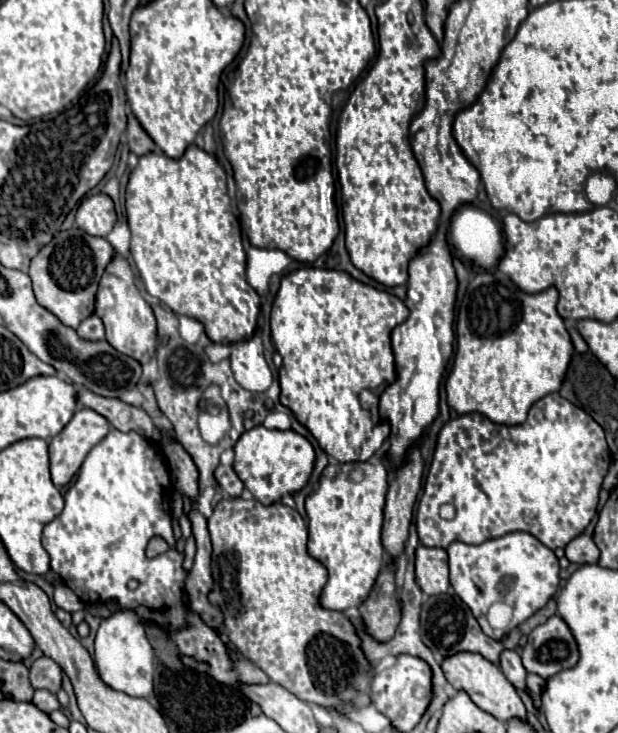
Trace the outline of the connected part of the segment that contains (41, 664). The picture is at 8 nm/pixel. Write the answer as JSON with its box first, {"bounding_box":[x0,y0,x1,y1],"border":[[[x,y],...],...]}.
{"bounding_box":[29,655,63,695],"border":[[[43,655],[37,661],[33,661],[29,669],[29,679],[31,679],[33,689],[47,689],[49,693],[57,695],[57,691],[61,689],[63,673],[61,673],[61,667],[53,659]]]}

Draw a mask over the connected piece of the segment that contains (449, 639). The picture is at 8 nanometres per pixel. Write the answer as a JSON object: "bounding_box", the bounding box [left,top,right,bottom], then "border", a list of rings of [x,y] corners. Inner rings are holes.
{"bounding_box":[421,593,557,663],"border":[[[443,593],[443,595],[431,595],[423,607],[421,607],[421,639],[423,643],[431,649],[431,653],[437,657],[437,661],[441,661],[447,655],[455,655],[459,651],[473,651],[473,653],[481,653],[485,659],[497,663],[499,661],[499,653],[503,649],[515,649],[518,646],[519,640],[522,636],[528,636],[531,631],[538,625],[544,623],[550,616],[555,614],[557,603],[552,598],[544,608],[539,610],[529,619],[521,623],[518,627],[513,629],[506,638],[501,641],[487,637],[477,619],[473,617],[471,609],[453,593]]]}

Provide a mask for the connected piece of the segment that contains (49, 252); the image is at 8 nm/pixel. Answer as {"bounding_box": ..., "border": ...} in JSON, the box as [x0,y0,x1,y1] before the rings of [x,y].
{"bounding_box":[29,227,115,329],"border":[[[79,227],[57,233],[31,261],[29,277],[33,279],[33,291],[39,305],[57,315],[67,327],[77,329],[85,317],[93,315],[99,279],[113,257],[115,249],[103,237],[93,237]]]}

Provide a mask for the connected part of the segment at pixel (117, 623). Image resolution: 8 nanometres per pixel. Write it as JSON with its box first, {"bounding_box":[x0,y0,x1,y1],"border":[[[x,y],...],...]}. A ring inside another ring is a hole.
{"bounding_box":[95,611,153,697],"border":[[[119,611],[107,619],[101,619],[101,627],[95,637],[95,663],[101,679],[127,695],[147,697],[153,689],[153,647],[145,635],[145,621],[133,611]]]}

